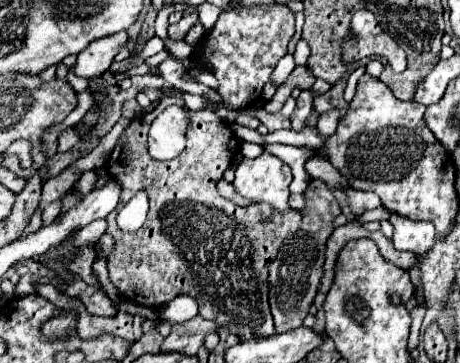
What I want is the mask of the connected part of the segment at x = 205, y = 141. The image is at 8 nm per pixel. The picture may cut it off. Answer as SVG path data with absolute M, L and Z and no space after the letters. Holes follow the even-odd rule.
M198 111L192 115L192 127L188 127L188 143L186 149L172 161L156 161L148 153L148 129L152 123L152 113L144 113L132 119L132 123L122 133L118 145L108 155L108 171L122 183L122 197L118 207L106 217L108 219L108 233L114 235L116 245L112 255L108 257L108 273L114 287L124 295L124 299L134 301L138 305L160 309L170 303L178 295L190 295L196 299L198 305L212 305L214 307L214 323L218 327L226 327L234 333L240 341L250 341L254 337L270 337L274 331L270 305L268 305L268 267L270 261L278 255L278 249L286 241L288 235L294 235L300 229L302 217L298 211L280 213L270 205L250 205L238 207L216 191L216 181L232 163L238 141L228 127L216 113ZM146 189L150 199L148 221L142 229L134 233L126 233L116 227L116 213L122 209L134 191Z

